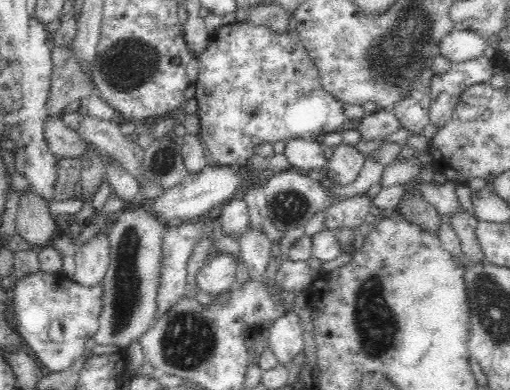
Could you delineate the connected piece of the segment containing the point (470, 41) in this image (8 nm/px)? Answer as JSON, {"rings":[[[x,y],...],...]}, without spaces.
{"rings":[[[454,30],[446,35],[439,46],[440,55],[445,56],[452,63],[472,60],[484,55],[490,42],[486,37],[468,30]]]}

